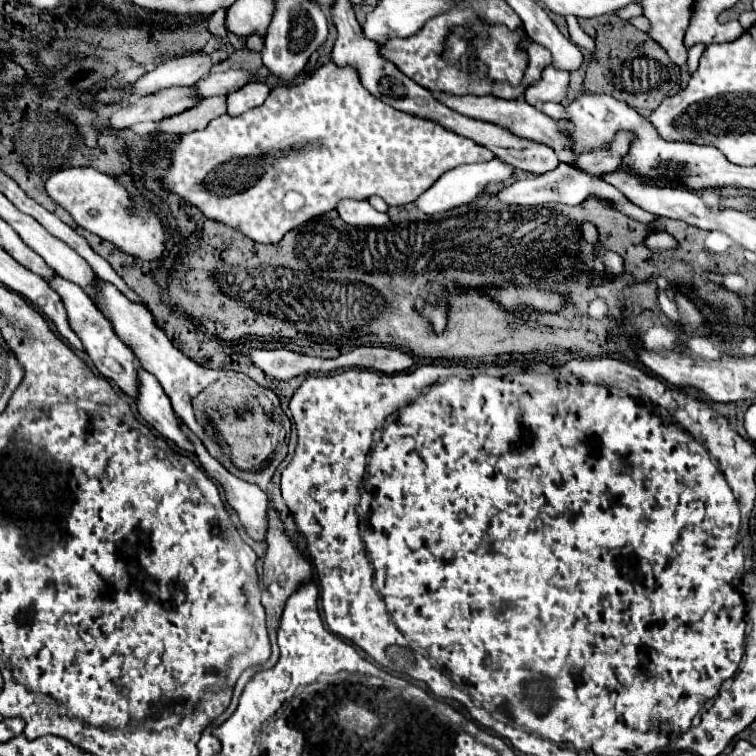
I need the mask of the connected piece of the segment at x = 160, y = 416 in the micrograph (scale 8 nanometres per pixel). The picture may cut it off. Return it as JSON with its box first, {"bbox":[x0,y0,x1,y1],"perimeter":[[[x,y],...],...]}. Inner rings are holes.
{"bbox":[136,370,194,452],"perimeter":[[[138,370],[138,376],[140,376],[140,388],[138,388],[140,394],[138,394],[136,404],[138,404],[140,416],[152,428],[156,428],[164,438],[172,440],[178,448],[186,452],[194,452],[194,446],[188,440],[188,436],[182,432],[180,418],[176,416],[172,402],[162,390],[160,382],[156,382],[156,378],[148,374],[146,370]]]}

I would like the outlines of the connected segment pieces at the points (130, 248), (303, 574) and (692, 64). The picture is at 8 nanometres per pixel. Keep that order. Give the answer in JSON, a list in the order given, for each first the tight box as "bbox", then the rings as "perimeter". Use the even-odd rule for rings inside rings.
[{"bbox":[46,166,166,262],"perimeter":[[[92,166],[66,168],[48,178],[46,190],[54,202],[58,202],[72,214],[78,226],[112,242],[124,254],[130,254],[146,262],[162,258],[166,250],[166,232],[160,218],[152,208],[136,202],[128,194],[128,190],[112,176]]]},{"bbox":[202,508,312,736],"perimeter":[[[274,508],[268,510],[268,518],[270,518],[270,528],[268,528],[268,534],[266,534],[268,550],[266,550],[266,558],[264,558],[264,576],[262,576],[266,588],[264,588],[264,592],[262,592],[262,604],[264,604],[264,608],[266,608],[266,622],[268,622],[268,636],[270,636],[270,642],[272,642],[272,656],[270,656],[264,664],[250,666],[248,670],[242,672],[242,676],[238,678],[238,682],[236,682],[236,686],[234,686],[232,704],[230,704],[230,706],[226,708],[226,712],[220,714],[208,728],[204,728],[202,736],[212,736],[212,730],[214,730],[216,726],[220,726],[228,716],[234,714],[236,704],[238,704],[238,696],[242,694],[246,682],[252,678],[252,674],[254,674],[256,670],[272,668],[272,666],[278,662],[278,656],[280,656],[280,654],[278,654],[278,646],[276,646],[276,630],[278,630],[278,624],[280,624],[280,614],[282,614],[282,610],[284,610],[284,604],[286,604],[288,596],[290,596],[302,582],[306,582],[306,580],[312,578],[312,566],[310,566],[310,562],[304,558],[304,554],[296,548],[294,540],[288,536],[288,532],[286,532],[286,528],[284,528],[284,524],[282,524],[282,518],[280,518],[280,514],[278,514],[278,510],[274,510]]]},{"bbox":[688,44,706,72],"perimeter":[[[694,44],[688,50],[688,68],[690,68],[690,72],[694,72],[698,68],[698,60],[704,54],[704,50],[706,50],[706,44]]]}]

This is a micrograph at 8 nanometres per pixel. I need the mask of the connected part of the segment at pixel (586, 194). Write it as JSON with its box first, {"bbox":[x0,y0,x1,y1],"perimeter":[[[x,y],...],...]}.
{"bbox":[498,164,658,224],"perimeter":[[[560,164],[556,170],[536,176],[536,178],[526,178],[526,180],[518,180],[512,186],[504,188],[498,192],[498,198],[506,204],[520,204],[520,206],[538,206],[538,204],[550,204],[550,202],[558,202],[558,204],[566,204],[566,206],[578,206],[588,198],[598,198],[600,202],[610,204],[612,208],[616,208],[618,212],[622,212],[624,216],[642,222],[642,224],[652,224],[658,216],[644,212],[642,208],[638,208],[636,204],[632,204],[630,200],[626,200],[624,194],[620,194],[620,190],[616,190],[614,186],[610,186],[608,182],[604,182],[602,178],[594,178],[586,172],[574,170],[568,164]]]}

